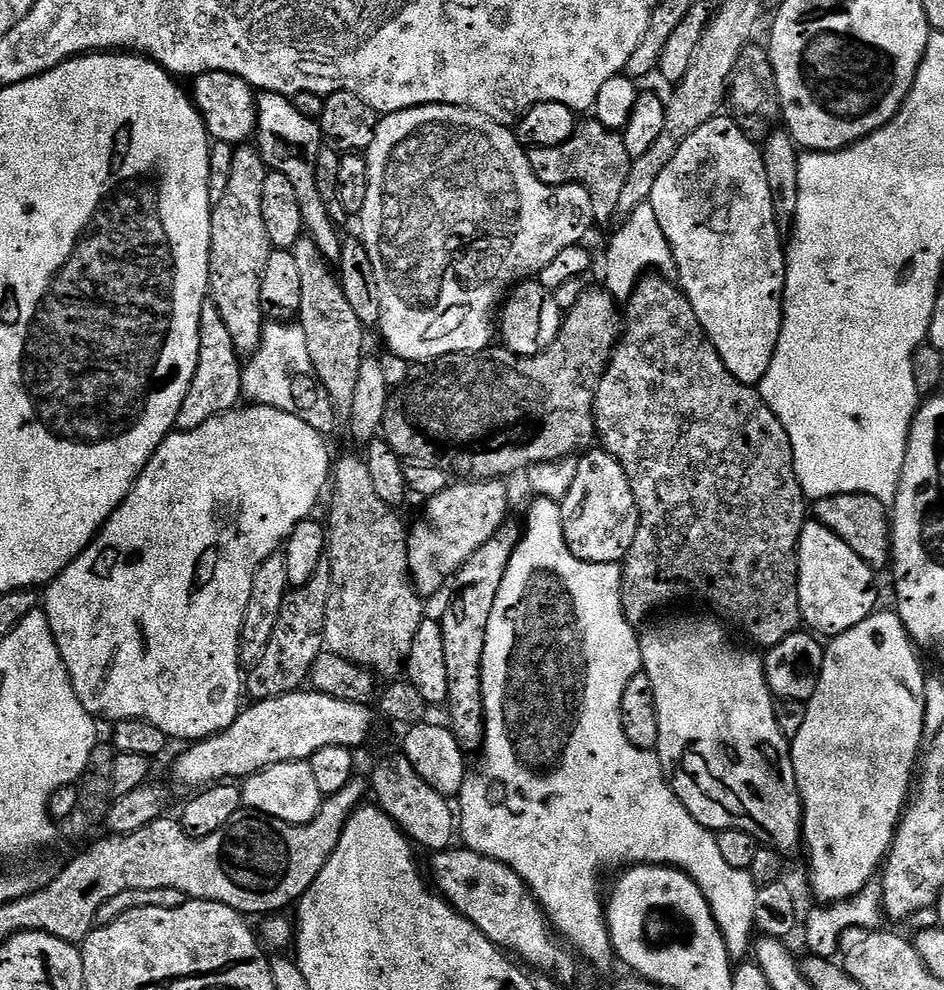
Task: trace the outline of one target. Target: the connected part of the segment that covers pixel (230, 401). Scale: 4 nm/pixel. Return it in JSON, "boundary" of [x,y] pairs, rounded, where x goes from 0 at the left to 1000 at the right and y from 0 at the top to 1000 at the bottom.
{"boundary":[[[222,305],[214,309],[212,318],[212,353],[210,354],[210,374],[201,386],[201,394],[193,406],[193,414],[189,414],[186,432],[193,436],[200,436],[214,426],[236,416],[245,416],[255,407],[254,378],[256,375],[256,360],[250,355],[248,345],[239,333],[239,325],[231,317],[231,313]]]}

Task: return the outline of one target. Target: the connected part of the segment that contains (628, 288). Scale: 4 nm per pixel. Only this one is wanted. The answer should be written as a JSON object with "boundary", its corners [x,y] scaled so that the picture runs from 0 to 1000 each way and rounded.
{"boundary":[[[690,205],[677,206],[660,225],[644,246],[638,283],[639,290],[643,291],[654,305],[663,305],[668,301],[679,279],[692,273],[699,277],[712,277],[716,273],[710,244],[706,244],[706,236],[701,236],[701,228],[697,228],[697,220],[693,217]]]}

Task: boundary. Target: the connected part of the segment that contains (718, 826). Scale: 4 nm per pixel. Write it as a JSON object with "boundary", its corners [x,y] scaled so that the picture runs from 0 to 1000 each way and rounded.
{"boundary":[[[725,622],[721,626],[708,626],[696,634],[691,634],[686,639],[678,642],[678,660],[680,661],[680,678],[689,685],[693,693],[693,711],[697,717],[697,749],[694,761],[699,765],[704,778],[710,777],[710,791],[714,802],[731,818],[731,822],[746,836],[753,836],[755,840],[768,840],[776,836],[794,842],[806,854],[821,857],[827,863],[836,863],[850,853],[850,841],[852,838],[852,815],[847,809],[847,799],[843,793],[843,783],[839,773],[839,758],[837,747],[829,743],[824,733],[824,725],[821,724],[820,706],[811,689],[809,680],[809,668],[803,662],[791,659],[788,655],[779,655],[771,647],[767,639],[768,631],[762,625],[736,626],[733,622]]]}

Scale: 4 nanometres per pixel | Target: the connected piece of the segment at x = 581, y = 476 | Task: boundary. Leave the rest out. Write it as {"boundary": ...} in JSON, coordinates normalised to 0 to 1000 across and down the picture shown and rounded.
{"boundary":[[[637,456],[635,460],[636,466],[621,463],[614,465],[611,482],[608,483],[604,497],[593,509],[597,542],[604,560],[608,560],[608,564],[617,564],[617,568],[657,570],[664,563],[667,552],[676,539],[678,516],[674,514],[674,504],[667,495],[665,481],[657,468],[642,456]]]}

